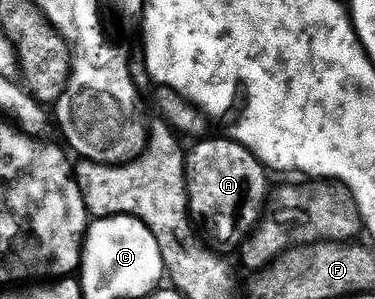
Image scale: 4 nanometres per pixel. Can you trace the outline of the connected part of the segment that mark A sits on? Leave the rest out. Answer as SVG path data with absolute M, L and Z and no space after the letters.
M224 135L214 138L213 141L208 140L197 140L193 144L196 146L192 150L189 148L186 153L188 212L195 228L201 234L204 232L217 245L212 244L217 250L228 249L231 245L233 247L239 246L259 222L264 211L264 203L268 200L270 192L267 177L269 174L257 157L246 147L239 145L237 141L233 141Z

